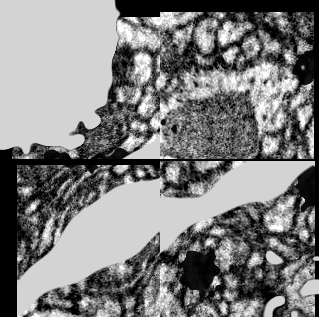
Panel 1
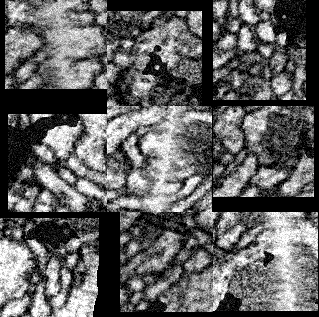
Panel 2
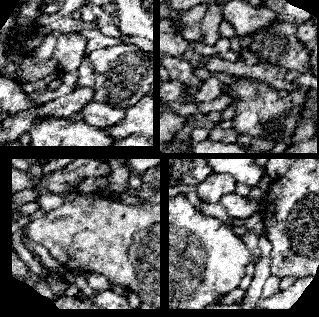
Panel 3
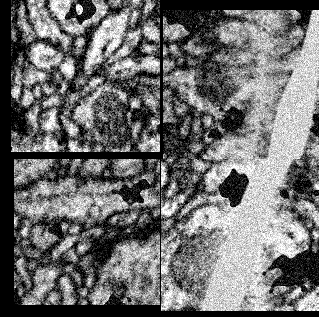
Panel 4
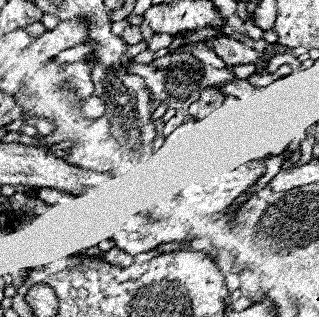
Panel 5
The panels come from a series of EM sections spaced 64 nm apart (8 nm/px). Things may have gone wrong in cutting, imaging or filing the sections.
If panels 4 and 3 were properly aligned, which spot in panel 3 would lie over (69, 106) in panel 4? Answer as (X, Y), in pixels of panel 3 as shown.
(96, 42)

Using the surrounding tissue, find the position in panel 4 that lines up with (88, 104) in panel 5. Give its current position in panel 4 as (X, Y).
(129, 110)

